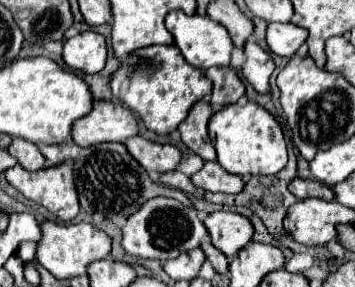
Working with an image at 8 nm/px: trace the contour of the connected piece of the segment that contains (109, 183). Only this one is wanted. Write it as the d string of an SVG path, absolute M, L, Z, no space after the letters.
M72 140L62 142L62 144L38 144L40 152L48 160L48 164L60 164L68 158L74 160L74 178L76 178L76 190L80 196L80 204L92 214L92 212L102 212L106 218L110 218L116 224L124 224L124 220L134 214L146 200L156 198L156 196L166 196L166 198L176 198L184 202L186 206L192 206L188 196L180 190L156 184L148 178L144 168L126 152L122 144L96 144L90 148L80 148Z

